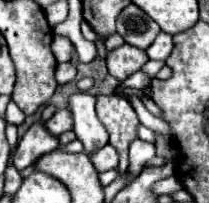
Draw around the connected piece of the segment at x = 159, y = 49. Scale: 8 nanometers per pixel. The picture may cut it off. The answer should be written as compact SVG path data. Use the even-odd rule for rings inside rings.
M160 33L156 37L156 41L146 49L150 59L158 59L158 61L166 61L168 55L172 53L172 37L168 33Z

